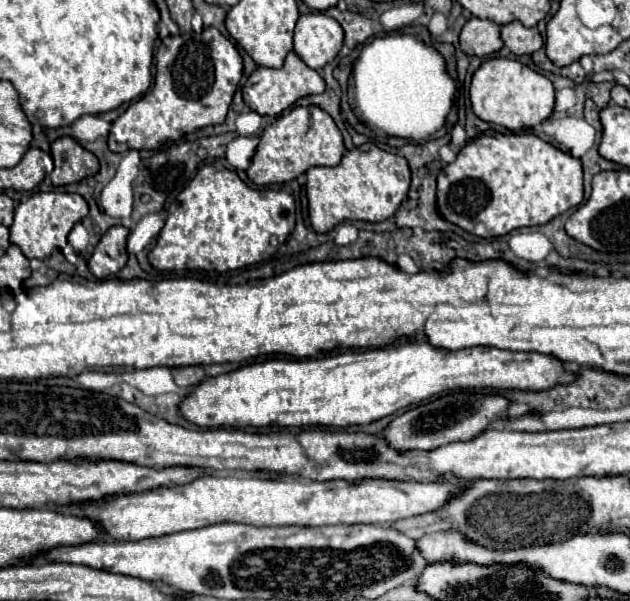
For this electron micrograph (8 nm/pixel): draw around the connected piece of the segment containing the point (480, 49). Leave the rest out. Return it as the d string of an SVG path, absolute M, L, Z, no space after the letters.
M470 17L460 33L460 49L470 57L488 57L500 51L502 45L504 43L500 39L500 25L488 19Z

